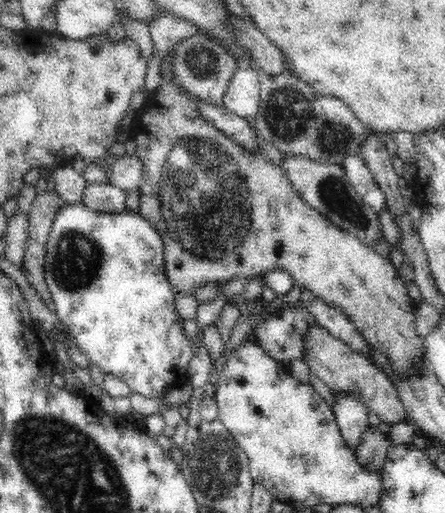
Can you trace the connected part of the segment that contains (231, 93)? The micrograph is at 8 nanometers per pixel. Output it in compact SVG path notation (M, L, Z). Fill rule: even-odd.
M239 66L229 81L223 102L229 112L253 120L260 105L260 80L257 69Z

